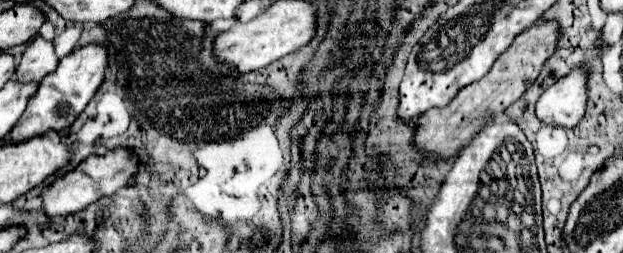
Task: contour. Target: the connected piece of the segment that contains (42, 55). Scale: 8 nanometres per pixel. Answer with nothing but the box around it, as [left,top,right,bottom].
[17,36,59,84]

